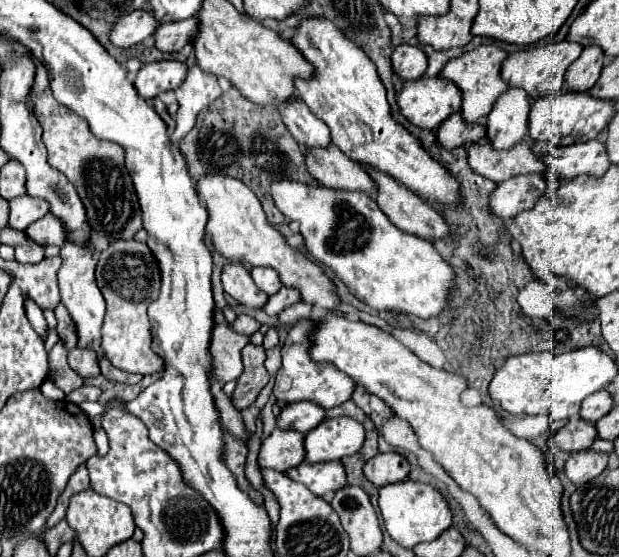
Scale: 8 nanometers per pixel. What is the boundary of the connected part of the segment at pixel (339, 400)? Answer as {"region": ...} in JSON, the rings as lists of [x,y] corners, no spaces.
{"region":[[[306,319],[300,321],[298,325],[294,325],[286,337],[286,343],[282,347],[282,369],[276,375],[276,383],[274,383],[274,397],[278,401],[284,403],[296,403],[296,401],[312,401],[318,403],[324,409],[332,409],[342,405],[344,401],[350,399],[352,391],[354,391],[354,381],[346,379],[346,375],[342,375],[338,369],[334,369],[332,365],[326,363],[314,363],[308,355],[310,351],[310,341],[308,335],[314,329],[314,319]]]}

